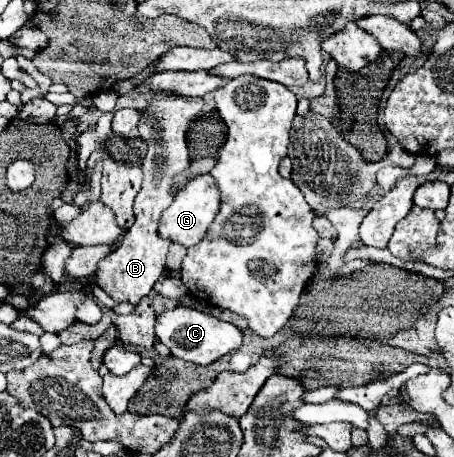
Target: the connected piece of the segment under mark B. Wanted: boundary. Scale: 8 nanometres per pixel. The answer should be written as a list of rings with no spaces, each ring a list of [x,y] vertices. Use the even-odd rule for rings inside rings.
[[[152,95],[152,99],[148,99],[148,107],[140,111],[138,133],[148,143],[148,153],[142,161],[144,183],[134,201],[136,221],[118,243],[118,249],[110,257],[106,257],[96,271],[96,285],[102,287],[110,297],[114,297],[120,303],[122,301],[138,303],[142,297],[146,297],[152,291],[152,285],[164,273],[170,241],[158,235],[158,223],[162,213],[170,207],[174,199],[172,193],[174,177],[190,167],[186,131],[190,123],[196,119],[196,115],[200,115],[202,107],[204,107],[202,97],[174,99],[172,95]]]

